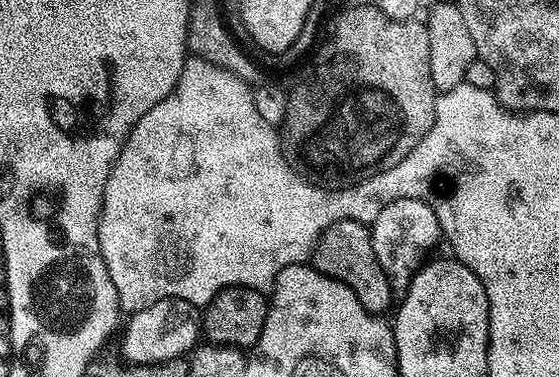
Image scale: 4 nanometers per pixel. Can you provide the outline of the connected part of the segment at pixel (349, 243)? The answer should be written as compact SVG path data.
M344 219L331 225L319 237L317 248L311 256L311 263L327 277L343 281L343 285L347 285L347 289L351 289L351 293L359 297L359 305L363 305L363 309L367 309L372 315L381 315L389 306L394 306L395 292L375 257L373 232L366 224L354 219Z

